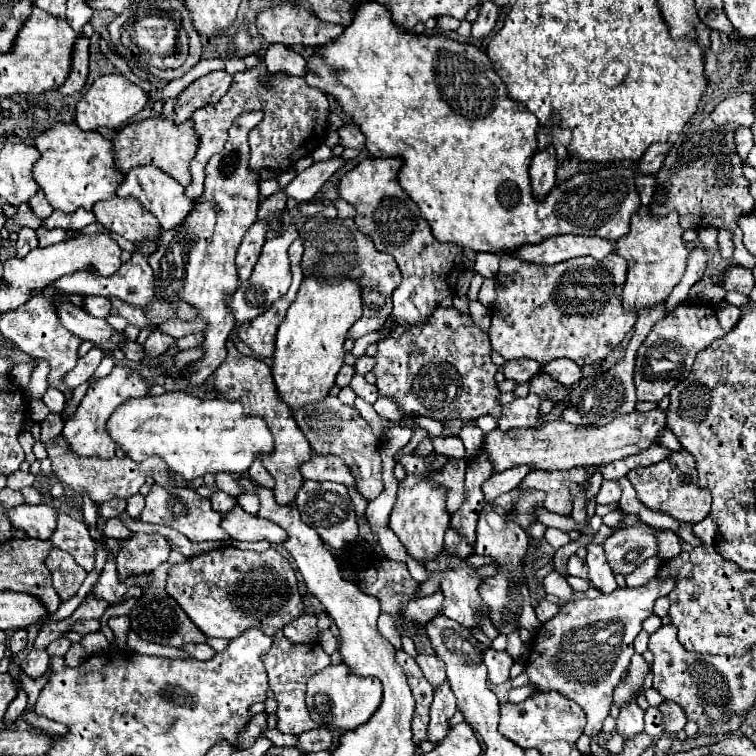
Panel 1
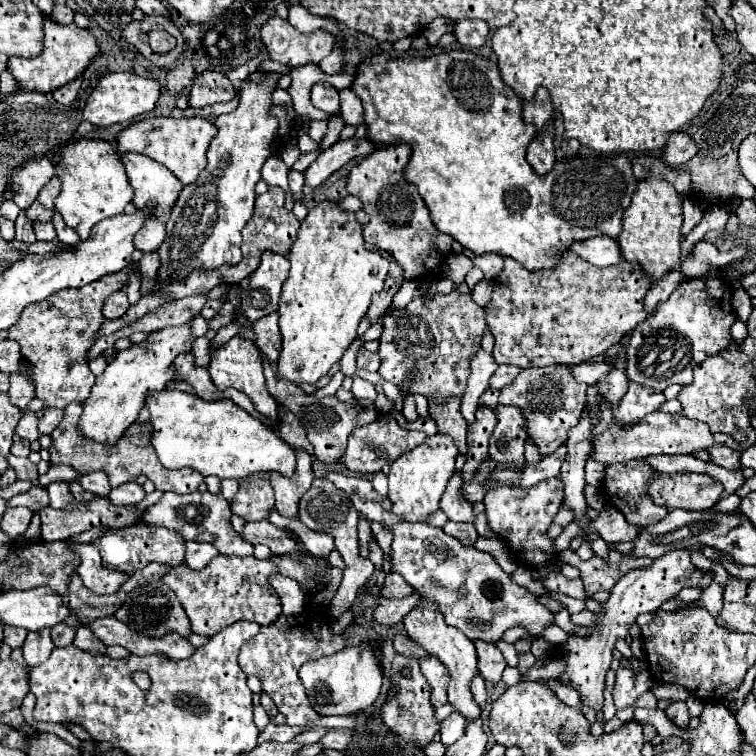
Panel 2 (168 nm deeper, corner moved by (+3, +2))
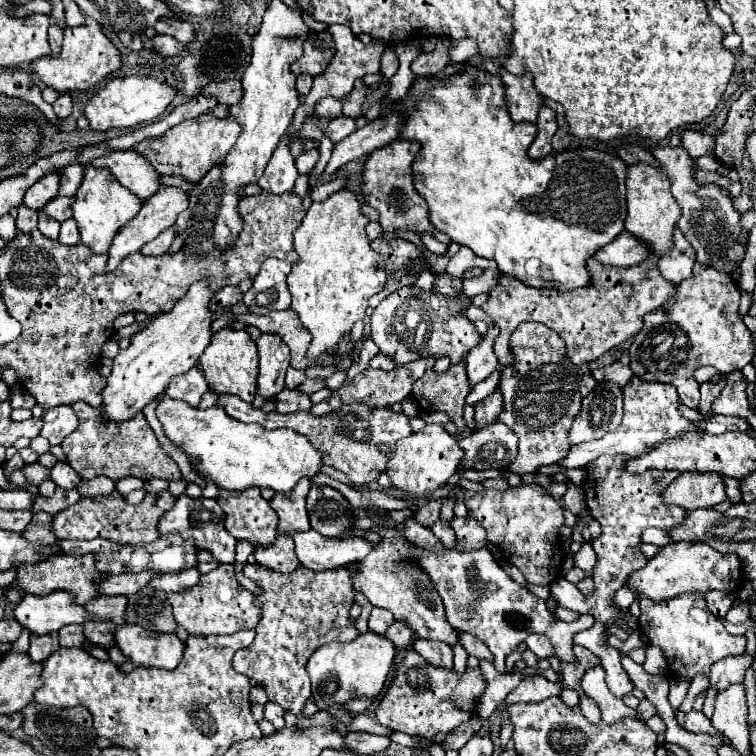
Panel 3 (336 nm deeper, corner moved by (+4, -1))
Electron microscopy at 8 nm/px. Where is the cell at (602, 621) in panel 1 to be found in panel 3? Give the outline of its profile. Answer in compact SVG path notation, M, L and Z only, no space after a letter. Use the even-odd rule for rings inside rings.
M677 542L667 544L659 550L655 558L647 562L643 570L635 570L627 576L627 588L635 594L635 600L641 600L641 596L651 598L653 602L671 600L685 592L709 592L709 590L721 590L721 592L737 592L743 584L743 572L739 558L735 554L719 554L707 544L691 544L691 542Z

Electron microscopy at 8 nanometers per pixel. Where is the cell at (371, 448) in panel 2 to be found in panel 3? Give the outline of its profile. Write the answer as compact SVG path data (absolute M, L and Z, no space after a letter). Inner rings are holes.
M221 394L217 404L223 406L225 412L237 420L257 422L269 430L289 428L289 430L295 430L295 432L307 436L309 442L317 450L321 450L323 464L341 470L357 486L375 482L379 478L379 474L385 472L385 466L387 466L391 454L395 452L397 440L407 438L407 434L411 434L409 418L401 412L393 412L391 408L371 410L369 406L363 406L363 404L347 404L339 412L327 414L323 418L315 418L309 412L295 412L295 414L271 412L271 414L267 414L263 410L253 408L251 404L243 402L239 396L233 396L233 394Z

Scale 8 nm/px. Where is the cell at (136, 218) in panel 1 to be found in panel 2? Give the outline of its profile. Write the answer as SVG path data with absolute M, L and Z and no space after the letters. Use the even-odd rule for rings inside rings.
M150 219L142 229L140 233L136 233L136 239L134 239L134 247L142 253L152 253L156 251L162 241L166 237L166 227L164 223L160 223L158 219Z

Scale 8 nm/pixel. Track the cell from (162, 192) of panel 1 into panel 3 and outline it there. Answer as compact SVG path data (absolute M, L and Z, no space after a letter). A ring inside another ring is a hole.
M113 150L91 162L93 166L109 168L121 186L131 190L143 202L161 188L161 176L135 150Z

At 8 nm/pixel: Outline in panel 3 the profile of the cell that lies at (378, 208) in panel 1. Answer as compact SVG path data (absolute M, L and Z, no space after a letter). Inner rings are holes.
M395 140L385 148L375 150L363 168L363 182L361 192L369 206L373 206L379 212L379 224L383 228L381 240L395 240L399 230L411 230L417 236L421 234L433 234L433 224L429 222L429 210L425 200L419 196L419 192L413 188L411 180L411 164L419 152L417 142L409 140Z

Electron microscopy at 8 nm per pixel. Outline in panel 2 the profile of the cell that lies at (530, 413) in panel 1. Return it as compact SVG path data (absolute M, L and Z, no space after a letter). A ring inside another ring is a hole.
M496 407L498 425L492 433L488 457L498 463L514 463L518 469L524 467L524 419L516 407Z

